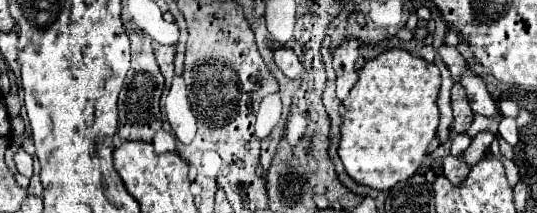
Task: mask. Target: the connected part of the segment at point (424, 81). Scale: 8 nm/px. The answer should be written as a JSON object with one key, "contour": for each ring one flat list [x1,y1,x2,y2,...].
{"contour":[[387,49,375,59,369,59,359,71,359,79,347,99,343,101,345,117,341,125,341,141,339,141,339,157,345,165,349,177,353,177,359,185,367,185,371,189,391,189,399,181,407,181,415,175,419,165,427,155,429,143,437,135,439,125,439,69,435,63,427,63,425,59,411,55,405,49]]}

